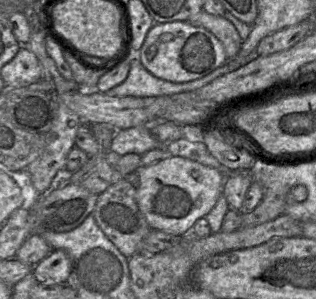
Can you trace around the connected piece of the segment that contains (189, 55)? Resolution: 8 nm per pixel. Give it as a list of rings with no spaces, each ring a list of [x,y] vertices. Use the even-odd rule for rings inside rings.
[[[185,21],[154,22],[139,52],[140,62],[149,73],[175,83],[204,77],[227,61],[224,46],[216,36],[201,26]]]

